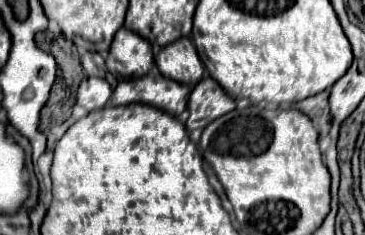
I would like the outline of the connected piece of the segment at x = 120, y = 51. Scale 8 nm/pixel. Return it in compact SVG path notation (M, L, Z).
M121 28L111 44L107 56L107 68L111 74L121 78L137 78L145 76L153 66L153 50L151 44L141 40L135 32Z

